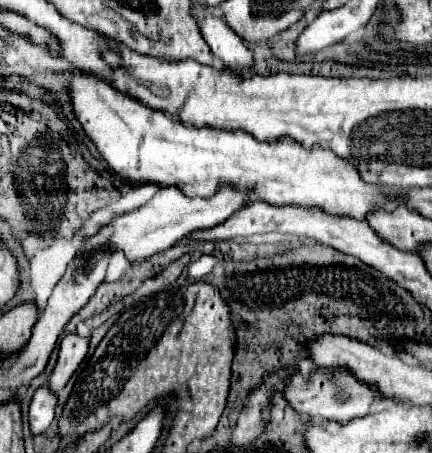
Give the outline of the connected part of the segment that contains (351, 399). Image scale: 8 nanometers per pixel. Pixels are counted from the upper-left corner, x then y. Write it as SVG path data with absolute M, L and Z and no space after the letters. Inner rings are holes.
M313 369L311 375L305 379L299 371L291 375L291 379L283 387L283 397L289 405L301 413L309 415L311 419L329 419L339 423L349 423L355 417L365 417L377 399L377 389L373 385L357 381L349 369Z

